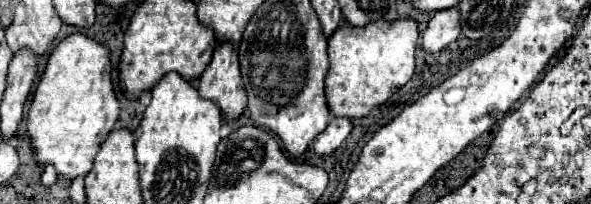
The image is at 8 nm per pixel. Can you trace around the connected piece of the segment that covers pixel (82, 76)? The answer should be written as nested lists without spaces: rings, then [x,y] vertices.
[[[70,35],[52,51],[36,87],[26,119],[34,161],[40,167],[54,165],[58,179],[64,183],[88,175],[100,143],[118,121],[120,107],[110,71],[108,47],[86,35]]]

